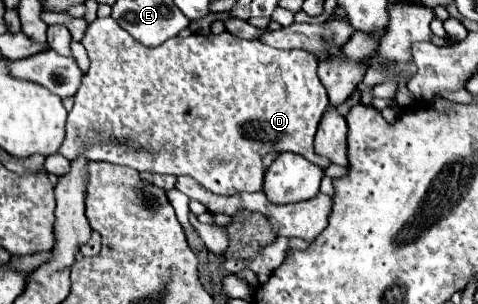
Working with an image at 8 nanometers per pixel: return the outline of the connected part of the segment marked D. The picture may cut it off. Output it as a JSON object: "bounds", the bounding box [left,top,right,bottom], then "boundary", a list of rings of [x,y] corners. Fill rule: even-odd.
{"bounds":[60,17,330,195],"boundary":[[[112,17],[96,19],[94,23],[90,23],[86,37],[82,39],[82,45],[86,47],[88,57],[90,57],[90,71],[84,75],[82,87],[74,95],[74,107],[68,113],[70,121],[66,123],[66,139],[60,147],[60,153],[68,159],[76,159],[78,155],[84,155],[92,161],[108,161],[114,165],[132,167],[136,171],[154,171],[154,173],[166,173],[166,175],[190,175],[202,187],[206,187],[208,191],[218,193],[218,195],[236,195],[236,193],[244,193],[244,191],[262,189],[262,179],[264,179],[262,157],[270,151],[278,151],[278,153],[292,151],[292,153],[300,153],[310,163],[316,163],[320,167],[330,165],[330,161],[326,157],[316,155],[312,149],[316,127],[324,115],[324,109],[328,107],[328,95],[326,95],[326,89],[322,87],[318,75],[316,75],[318,61],[308,51],[298,51],[298,49],[282,51],[282,49],[268,47],[260,41],[246,41],[246,39],[234,37],[230,33],[206,35],[206,37],[204,35],[190,35],[186,39],[172,37],[158,47],[146,47],[146,45],[138,43],[134,37],[130,37]]]}

